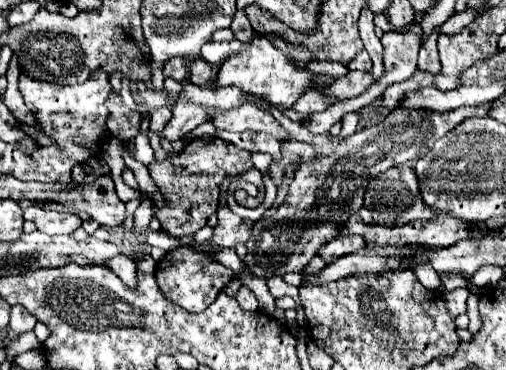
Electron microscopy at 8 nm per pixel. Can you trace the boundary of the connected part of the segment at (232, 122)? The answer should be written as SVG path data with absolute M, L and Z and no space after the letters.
M243 104L235 110L219 112L219 116L213 116L211 122L215 124L217 130L229 130L229 132L245 132L245 130L255 130L255 132L267 132L275 136L277 140L287 140L287 130L277 124L277 120L259 110L255 104Z

